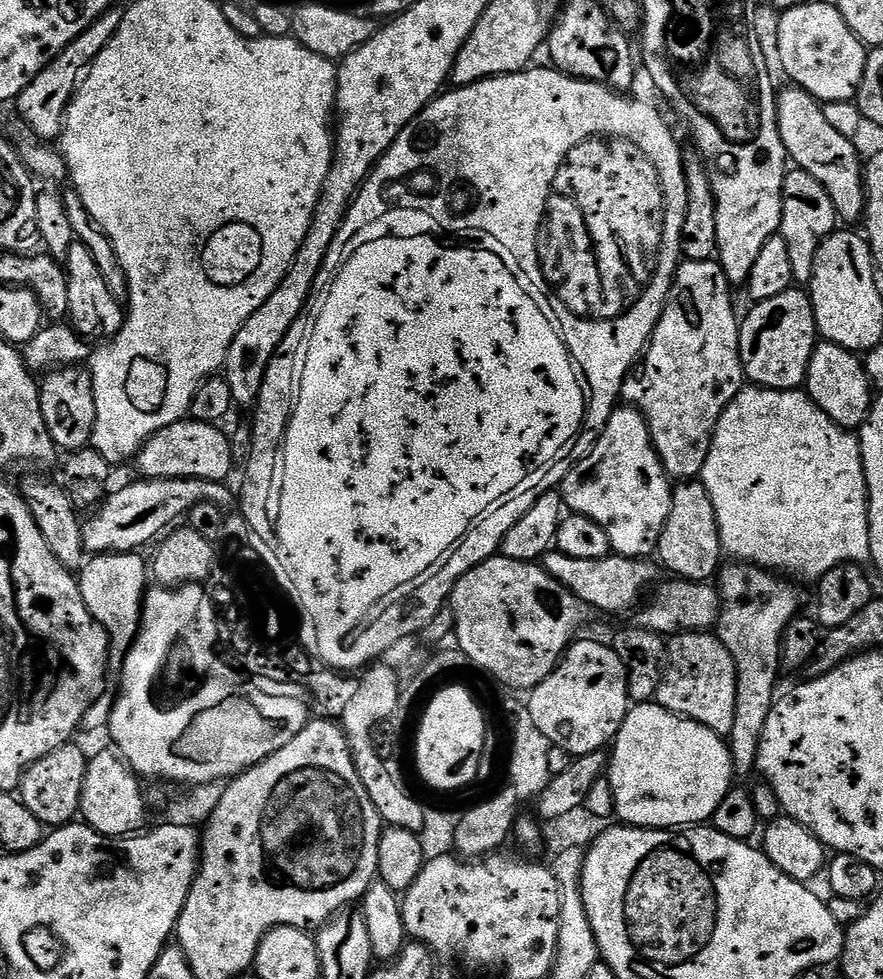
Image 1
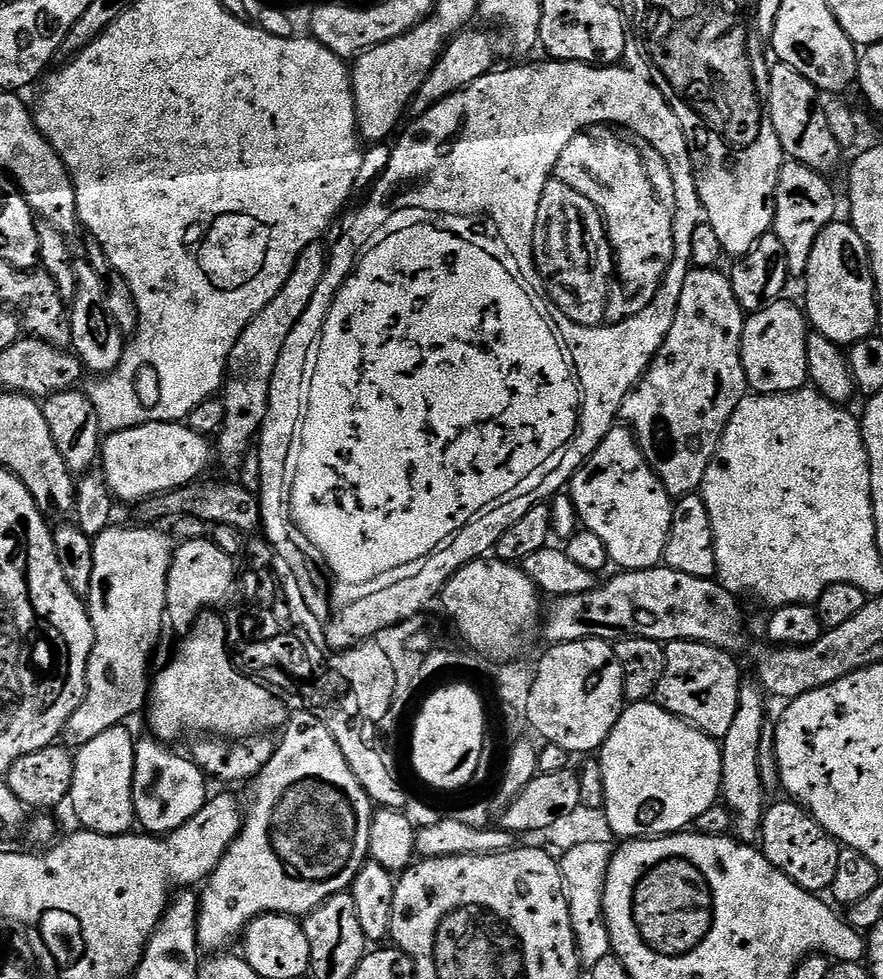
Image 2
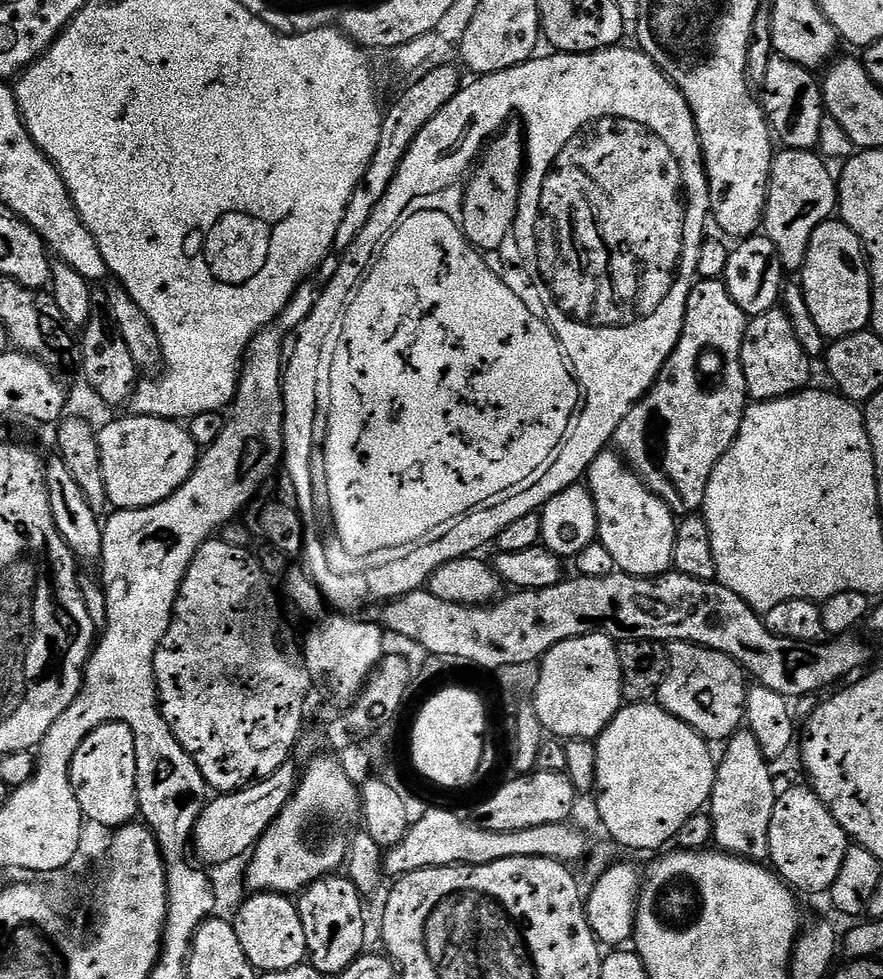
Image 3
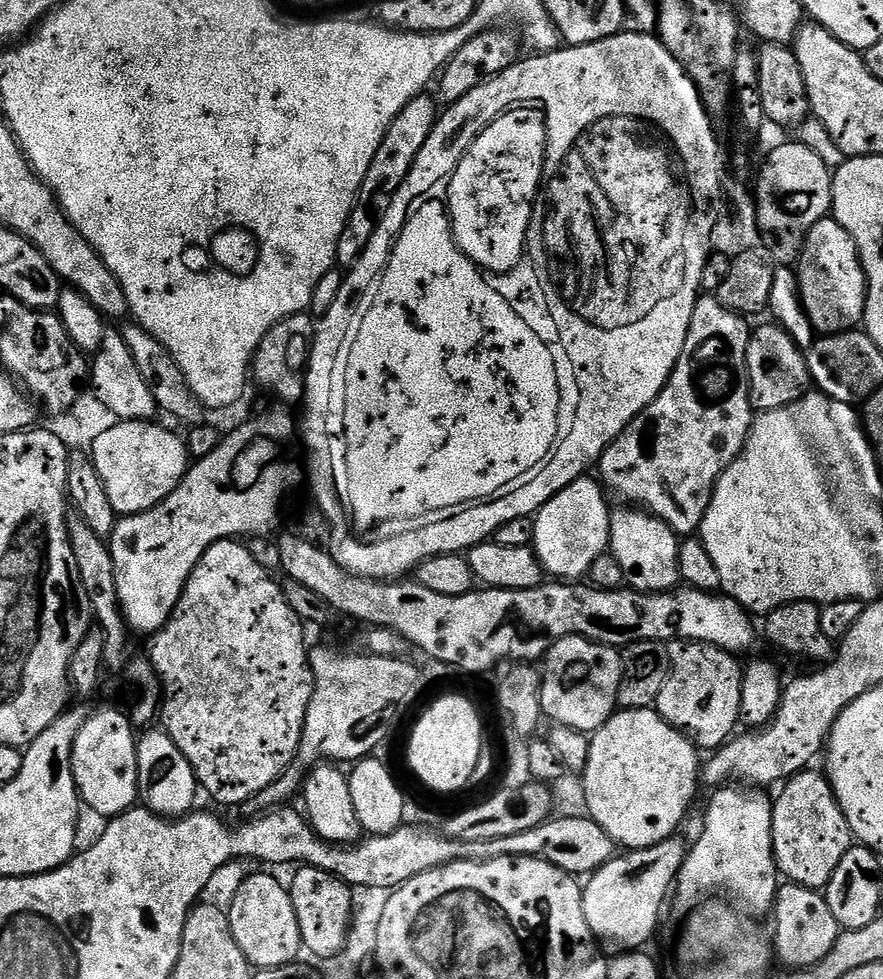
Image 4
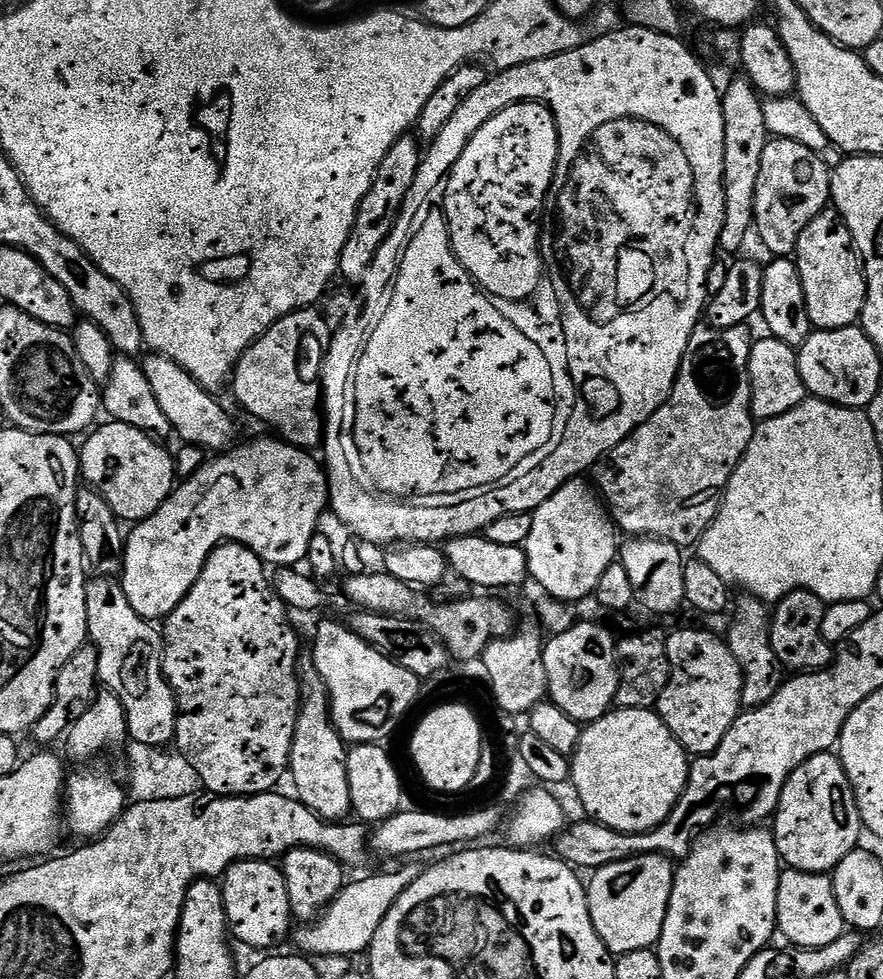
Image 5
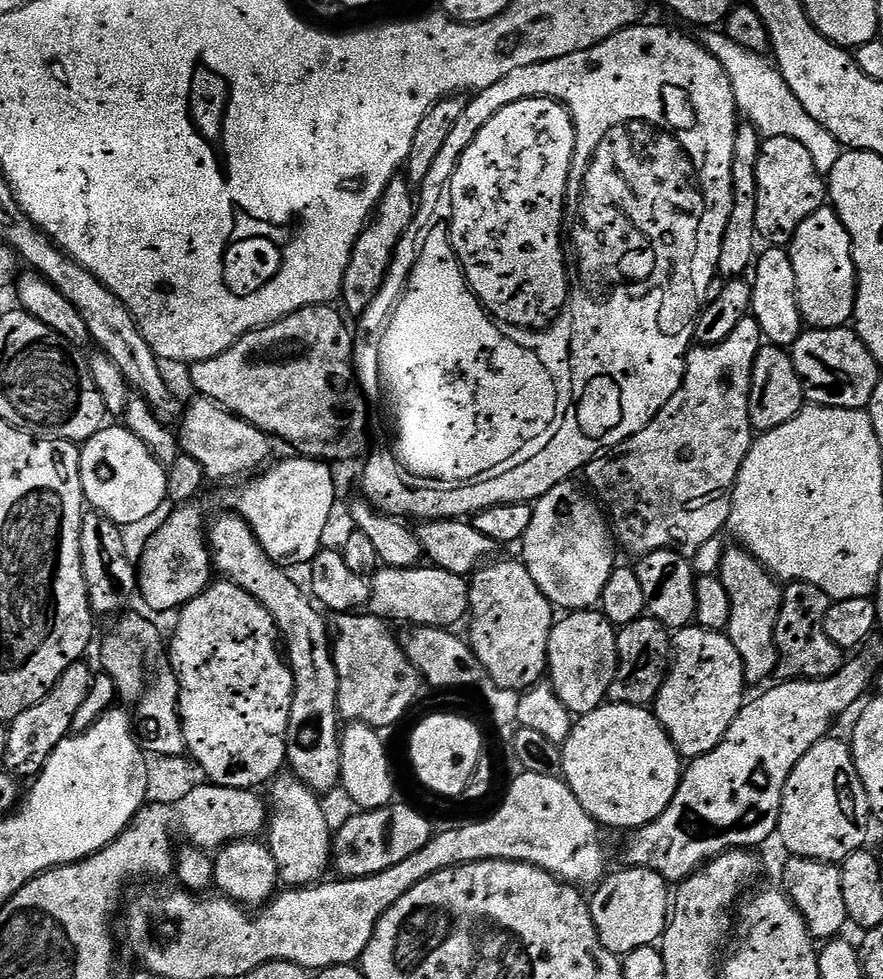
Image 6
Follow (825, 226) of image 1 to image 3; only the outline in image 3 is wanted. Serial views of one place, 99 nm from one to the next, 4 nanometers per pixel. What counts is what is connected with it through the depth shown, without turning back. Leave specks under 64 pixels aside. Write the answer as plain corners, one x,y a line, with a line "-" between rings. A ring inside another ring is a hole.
780,150
773,155
768,175
768,197
764,203
763,235
774,242
785,273
796,274
806,262
810,234
822,221
833,219
838,208
838,180
815,151

